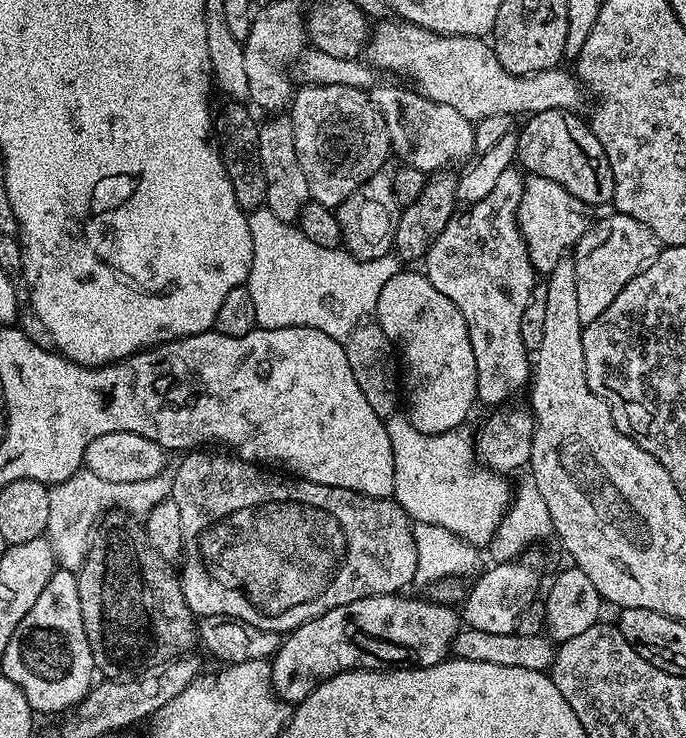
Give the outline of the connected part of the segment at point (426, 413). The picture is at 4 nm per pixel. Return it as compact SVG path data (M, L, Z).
M401 270L395 272L393 276L390 278L390 282L386 282L386 286L382 286L382 290L378 294L378 302L376 303L376 310L374 313L375 323L380 325L380 329L388 335L388 339L392 341L393 345L398 346L399 355L402 357L402 396L406 401L406 408L408 404L408 416L406 416L407 423L410 423L414 426L414 430L418 430L422 434L442 434L443 432L454 432L457 431L461 427L460 424L464 419L468 416L468 411L472 408L472 403L475 405L477 403L478 397L476 395L476 363L474 362L474 350L470 346L470 338L468 337L468 327L466 326L466 322L462 318L462 314L458 310L458 306L454 306L454 302L450 302L450 298L446 298L446 294L438 294L438 290L434 290L434 286L432 283L428 281L427 276L424 275L423 271L416 270L416 272L407 272L407 270Z

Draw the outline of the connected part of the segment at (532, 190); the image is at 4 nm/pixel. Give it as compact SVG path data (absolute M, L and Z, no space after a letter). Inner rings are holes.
M529 175L525 179L524 193L522 202L518 206L516 221L520 223L520 233L524 235L524 240L528 244L528 260L537 273L552 272L554 266L558 266L560 259L575 249L577 242L584 237L590 227L588 212L590 212L589 205L574 198L574 194L570 194L570 190L562 190L562 186L558 186L558 182L550 182L550 178L534 175Z

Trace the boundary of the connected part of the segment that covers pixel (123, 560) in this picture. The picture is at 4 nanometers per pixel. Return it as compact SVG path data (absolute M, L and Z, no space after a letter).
M113 510L100 517L95 525L88 556L78 571L76 581L86 642L90 642L95 671L103 679L127 680L145 668L189 655L195 649L192 647L197 647L198 620L188 608L177 569L166 558L162 558L154 546L150 546L144 525L135 515Z

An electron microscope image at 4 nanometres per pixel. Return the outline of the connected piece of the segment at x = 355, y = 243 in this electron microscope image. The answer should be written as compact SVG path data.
M381 170L362 182L350 198L346 198L334 210L338 226L342 230L342 244L351 256L360 260L373 260L389 255L396 243L396 227L400 221L402 205L396 201L392 172Z

